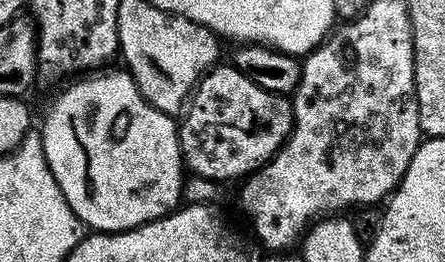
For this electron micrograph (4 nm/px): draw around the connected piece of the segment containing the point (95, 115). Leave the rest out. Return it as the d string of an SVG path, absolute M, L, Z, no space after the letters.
M98 70L93 74L83 75L75 79L50 105L46 108L46 117L42 120L40 135L44 146L44 158L52 170L52 178L56 178L56 186L64 194L68 206L77 214L87 229L99 232L127 232L129 228L138 228L141 224L150 224L153 220L159 220L161 216L169 216L179 207L182 200L182 186L184 183L184 165L182 151L178 145L178 129L173 115L156 110L140 94L138 83L130 75L129 71L110 72L111 70Z

